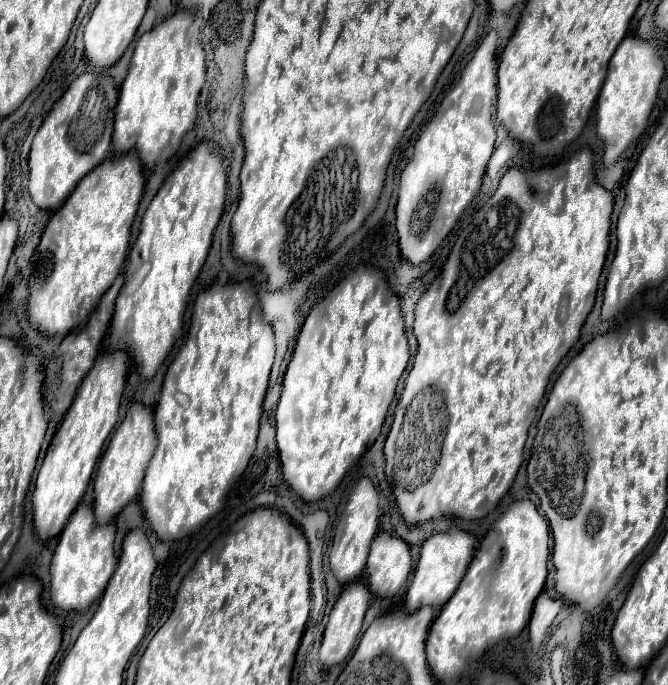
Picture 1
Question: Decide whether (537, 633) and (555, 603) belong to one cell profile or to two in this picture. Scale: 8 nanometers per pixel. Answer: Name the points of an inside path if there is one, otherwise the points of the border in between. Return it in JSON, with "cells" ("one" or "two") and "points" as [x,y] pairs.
{"cells":"one","points":[[545,618]]}

